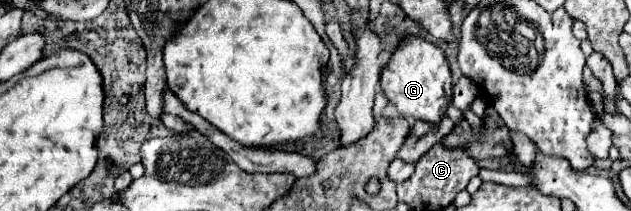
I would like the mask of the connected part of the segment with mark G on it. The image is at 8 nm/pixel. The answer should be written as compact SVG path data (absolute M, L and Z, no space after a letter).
M418 37L404 39L390 57L388 65L382 69L380 87L404 119L420 119L438 125L452 101L452 77L444 51Z

